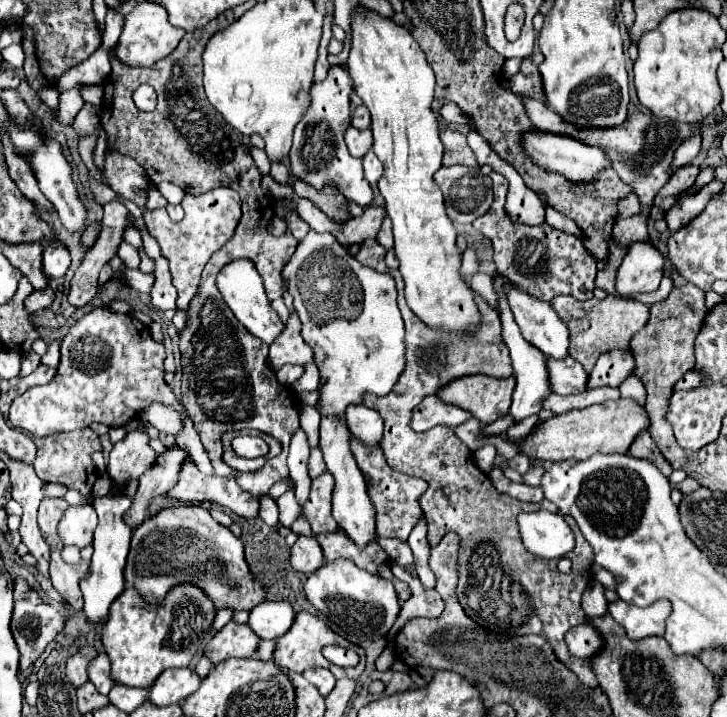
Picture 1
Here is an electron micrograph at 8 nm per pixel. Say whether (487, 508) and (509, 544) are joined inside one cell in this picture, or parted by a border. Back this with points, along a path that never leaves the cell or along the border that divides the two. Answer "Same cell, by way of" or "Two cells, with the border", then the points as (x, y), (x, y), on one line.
Same cell, by way of (490, 531)

